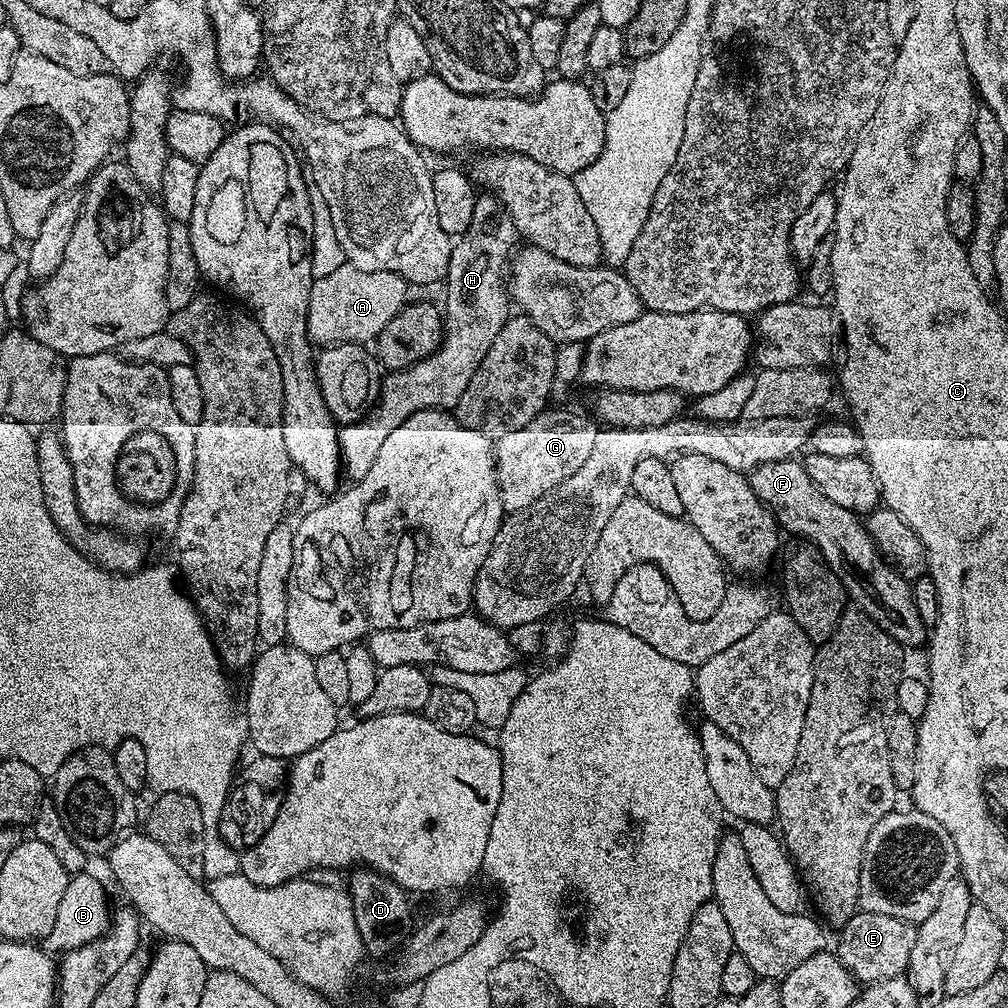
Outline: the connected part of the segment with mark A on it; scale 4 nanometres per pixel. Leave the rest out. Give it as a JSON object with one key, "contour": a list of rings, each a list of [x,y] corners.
{"contour":[[[344,263],[321,280],[313,279],[308,299],[306,331],[316,346],[364,344],[375,341],[381,330],[409,299],[410,285],[398,274],[386,270],[358,270]]]}

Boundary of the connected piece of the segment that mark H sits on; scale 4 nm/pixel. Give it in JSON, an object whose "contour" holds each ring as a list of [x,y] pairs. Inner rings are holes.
{"contour":[[[491,194],[477,195],[474,202],[474,218],[470,218],[470,226],[461,234],[460,237],[453,243],[452,253],[450,254],[450,262],[448,263],[448,275],[446,277],[446,285],[448,289],[444,292],[444,304],[442,303],[442,323],[444,326],[444,340],[436,349],[431,352],[426,359],[414,362],[409,368],[397,368],[389,371],[387,375],[383,377],[380,385],[379,393],[372,405],[364,414],[364,419],[357,420],[354,424],[345,424],[339,429],[340,433],[340,459],[342,461],[343,471],[346,473],[349,481],[355,482],[361,480],[366,474],[366,470],[370,470],[370,466],[374,466],[374,458],[378,458],[378,450],[382,450],[382,442],[386,442],[393,430],[398,430],[398,426],[402,426],[402,422],[406,422],[406,418],[410,418],[414,414],[419,412],[427,412],[429,410],[452,410],[455,409],[458,398],[462,398],[462,390],[466,390],[467,384],[470,382],[470,378],[474,378],[474,370],[478,370],[478,366],[482,362],[482,358],[486,358],[486,350],[490,350],[490,346],[494,342],[494,338],[498,334],[498,330],[502,330],[502,326],[508,321],[510,315],[510,293],[506,287],[506,277],[510,272],[510,261],[517,251],[518,233],[514,222],[510,218],[510,214],[502,206],[502,202],[496,196]]]}

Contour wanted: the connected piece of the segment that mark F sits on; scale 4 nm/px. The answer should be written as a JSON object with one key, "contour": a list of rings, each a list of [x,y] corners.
{"contour":[[[799,459],[766,462],[750,473],[750,483],[754,494],[758,494],[760,501],[775,514],[776,523],[785,533],[793,532],[796,538],[803,538],[814,544],[824,555],[834,574],[838,574],[847,599],[855,607],[861,608],[871,620],[878,622],[878,626],[882,626],[886,634],[893,636],[901,646],[908,647],[909,644],[910,647],[916,648],[920,643],[920,647],[925,643],[926,626],[914,606],[911,583],[903,580],[896,573],[895,568],[885,560],[882,553],[876,549],[876,543],[870,538],[865,521],[857,513],[846,510],[846,506],[838,506],[838,502],[830,502],[830,498],[826,498],[826,494],[822,494],[822,490],[814,486],[814,482],[806,474],[803,463]]]}

